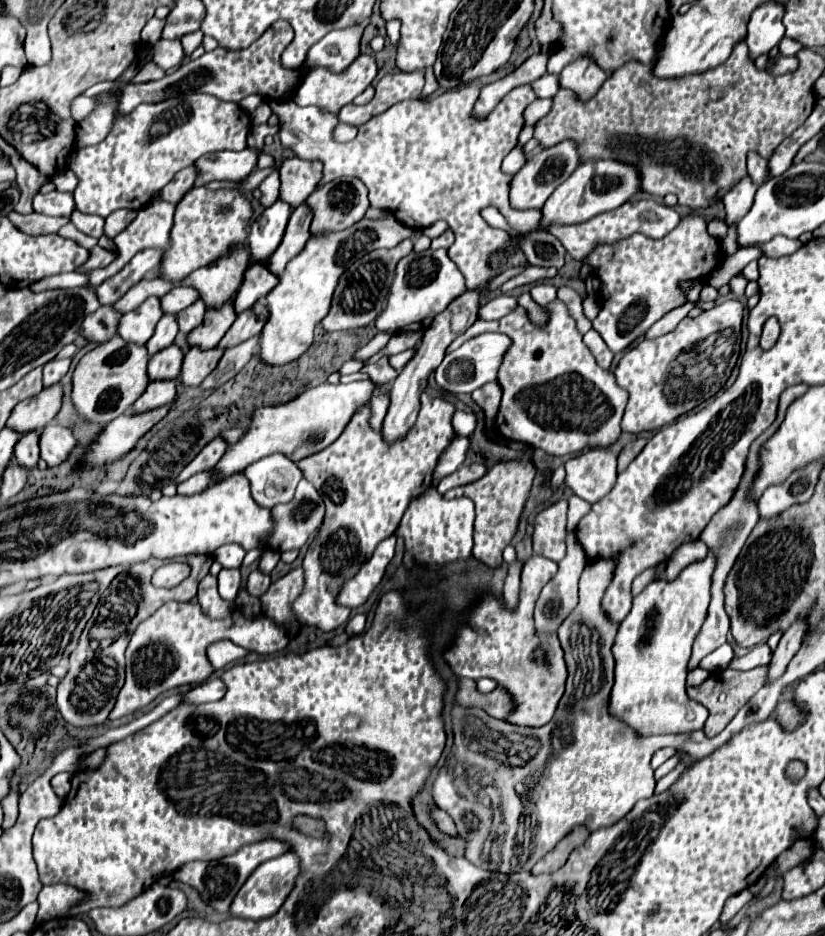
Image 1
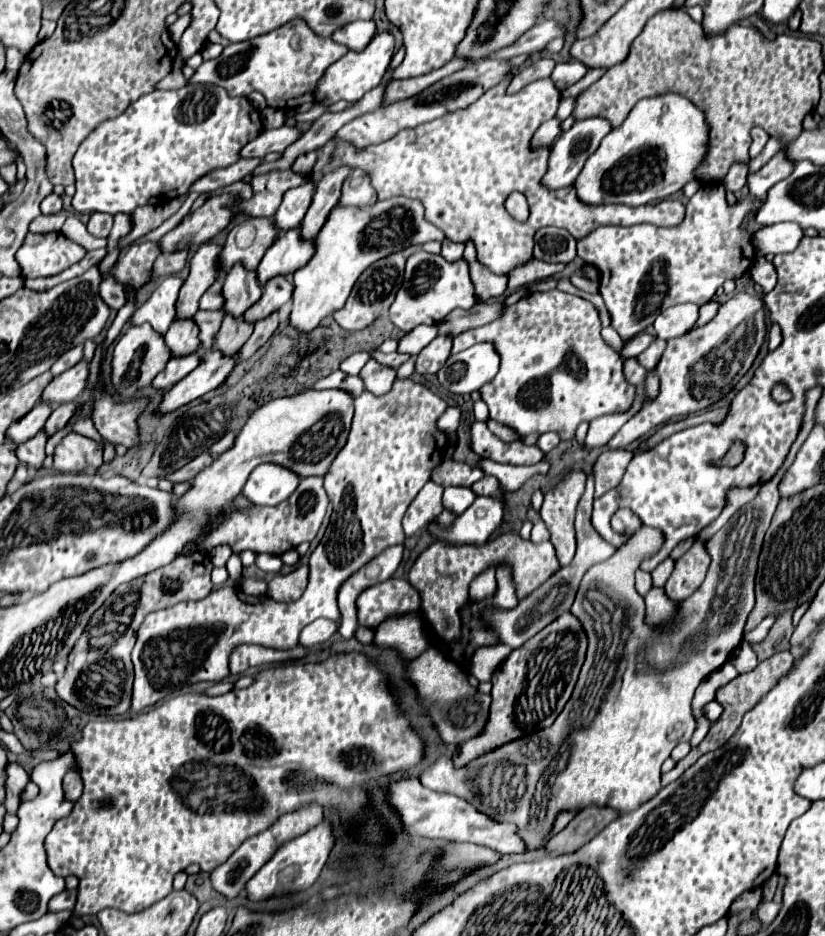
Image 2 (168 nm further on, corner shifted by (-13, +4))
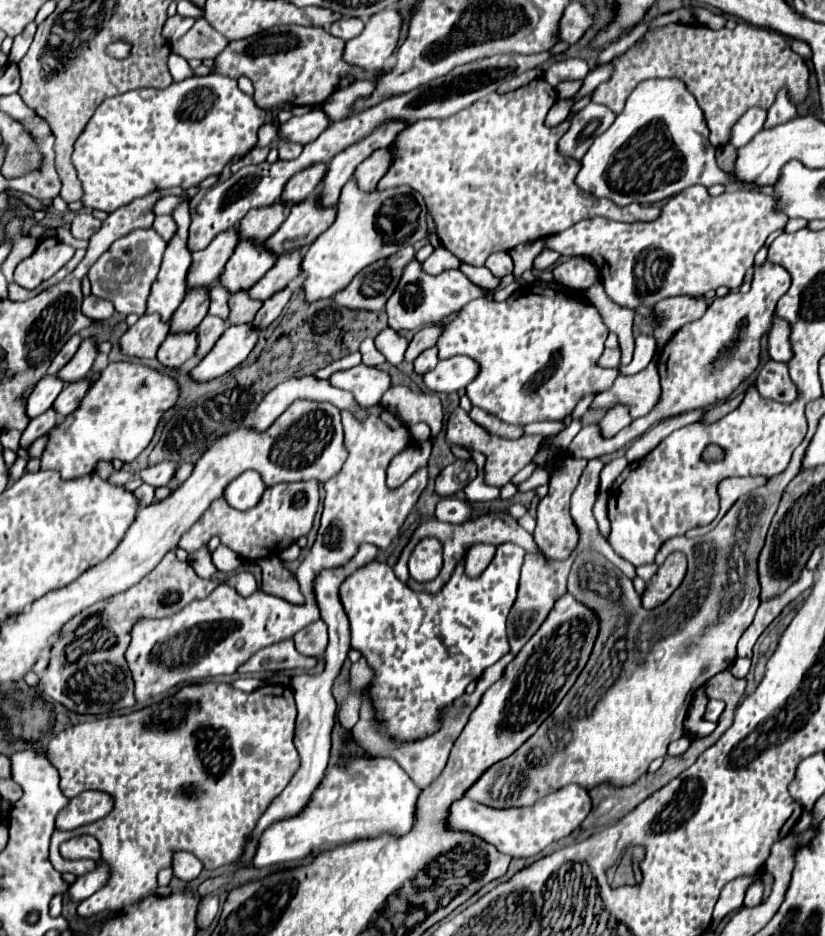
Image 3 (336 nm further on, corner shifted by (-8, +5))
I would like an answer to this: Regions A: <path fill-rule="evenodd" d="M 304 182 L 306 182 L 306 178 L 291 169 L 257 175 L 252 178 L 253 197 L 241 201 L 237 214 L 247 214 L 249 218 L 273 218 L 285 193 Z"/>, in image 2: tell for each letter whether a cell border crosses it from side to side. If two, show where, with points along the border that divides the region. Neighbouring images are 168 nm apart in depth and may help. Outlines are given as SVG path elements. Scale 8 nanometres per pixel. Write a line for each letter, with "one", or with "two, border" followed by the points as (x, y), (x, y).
A: one

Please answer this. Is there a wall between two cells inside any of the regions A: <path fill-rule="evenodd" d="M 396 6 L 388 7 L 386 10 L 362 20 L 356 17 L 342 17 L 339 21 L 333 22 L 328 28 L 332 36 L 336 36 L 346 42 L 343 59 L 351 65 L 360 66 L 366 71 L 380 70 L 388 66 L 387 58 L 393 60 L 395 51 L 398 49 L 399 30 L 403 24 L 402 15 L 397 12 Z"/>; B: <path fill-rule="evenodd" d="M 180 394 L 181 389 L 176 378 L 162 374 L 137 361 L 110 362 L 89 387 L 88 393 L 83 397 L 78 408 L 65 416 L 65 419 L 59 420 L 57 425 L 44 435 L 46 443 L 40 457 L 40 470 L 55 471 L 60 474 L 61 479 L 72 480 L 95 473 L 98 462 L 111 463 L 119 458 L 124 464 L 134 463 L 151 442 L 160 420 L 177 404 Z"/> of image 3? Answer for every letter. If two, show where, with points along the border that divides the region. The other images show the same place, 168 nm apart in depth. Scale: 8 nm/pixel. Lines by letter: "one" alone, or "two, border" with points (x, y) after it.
A: two, border (365, 20), (363, 29), (346, 42)
B: one

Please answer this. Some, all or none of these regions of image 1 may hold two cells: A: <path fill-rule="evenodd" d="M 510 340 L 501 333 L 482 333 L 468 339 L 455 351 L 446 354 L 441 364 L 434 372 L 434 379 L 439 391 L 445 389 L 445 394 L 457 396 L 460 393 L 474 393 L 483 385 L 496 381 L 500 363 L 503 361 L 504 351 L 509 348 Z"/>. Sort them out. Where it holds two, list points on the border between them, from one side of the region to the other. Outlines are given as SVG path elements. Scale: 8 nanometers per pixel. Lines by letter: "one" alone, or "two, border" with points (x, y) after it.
A: one

